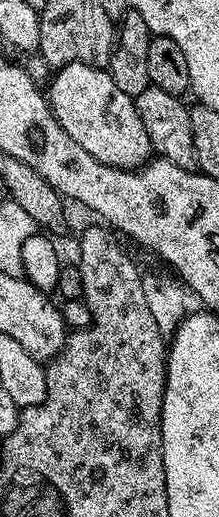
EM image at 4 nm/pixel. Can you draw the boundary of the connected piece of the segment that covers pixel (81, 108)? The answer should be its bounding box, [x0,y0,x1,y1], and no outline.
[47,63,154,171]

